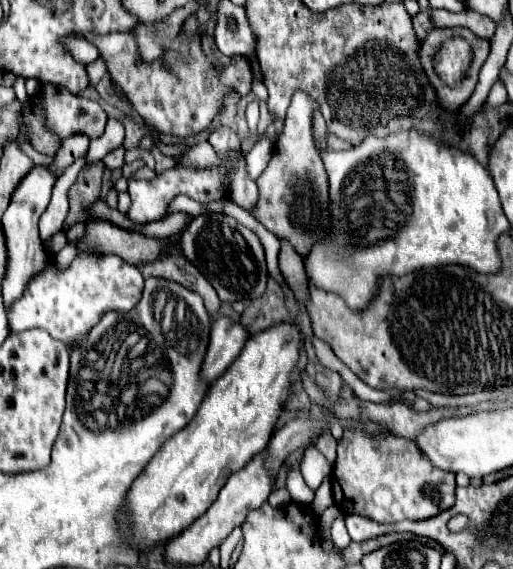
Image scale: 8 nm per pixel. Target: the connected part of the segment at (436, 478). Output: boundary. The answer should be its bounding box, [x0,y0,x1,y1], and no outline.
[331,434,455,524]

